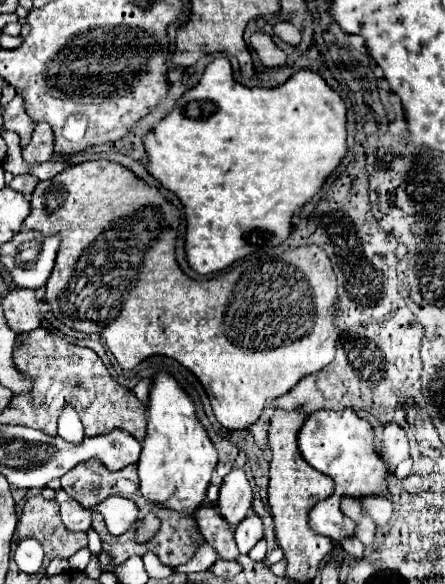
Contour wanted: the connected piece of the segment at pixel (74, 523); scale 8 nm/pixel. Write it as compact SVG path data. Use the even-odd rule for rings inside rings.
M64 490L56 492L56 502L60 504L60 512L62 512L62 522L70 528L70 530L82 530L86 532L90 528L90 510L82 508L74 498L70 498Z

